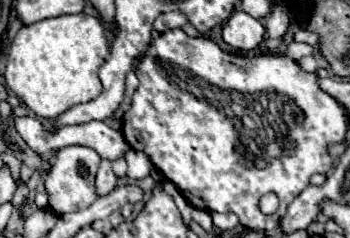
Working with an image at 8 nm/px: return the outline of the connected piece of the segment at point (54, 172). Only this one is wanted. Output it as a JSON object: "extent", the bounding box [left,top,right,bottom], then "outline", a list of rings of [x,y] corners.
{"extent":[44,147,100,215],"outline":[[[64,147],[64,149],[60,149],[54,155],[52,167],[46,171],[46,177],[44,177],[48,207],[56,215],[64,215],[64,213],[72,213],[72,211],[80,211],[80,209],[90,207],[98,199],[96,187],[94,187],[98,165],[100,165],[100,155],[90,147]]]}

